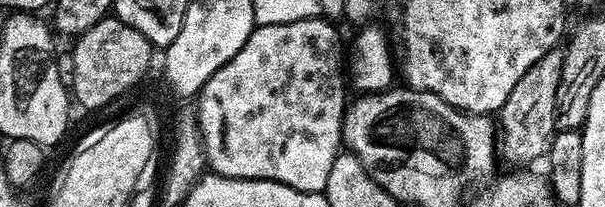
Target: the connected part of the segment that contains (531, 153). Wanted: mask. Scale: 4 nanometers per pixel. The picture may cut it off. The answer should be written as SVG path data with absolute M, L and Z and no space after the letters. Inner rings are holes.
M563 47L549 49L533 69L513 85L509 97L505 97L505 105L497 113L501 128L501 155L515 167L531 165L535 159L546 156L551 147L551 138L556 131L555 119L557 109L557 85L561 79L563 68Z

